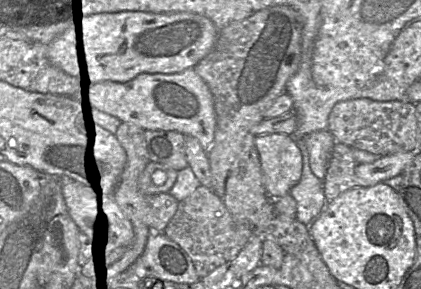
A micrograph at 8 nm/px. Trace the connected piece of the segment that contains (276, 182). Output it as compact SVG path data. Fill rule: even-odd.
M282 133L255 137L263 184L270 198L280 198L297 184L302 173L302 154L295 139Z

